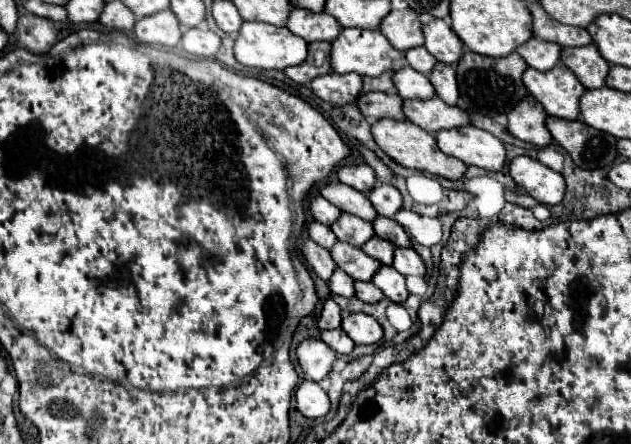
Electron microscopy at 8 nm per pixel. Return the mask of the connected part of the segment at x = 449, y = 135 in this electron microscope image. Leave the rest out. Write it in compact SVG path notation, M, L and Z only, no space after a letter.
M469 124L451 130L439 130L435 140L443 154L453 156L467 166L477 166L489 172L497 172L505 166L505 146L493 134L477 126Z

